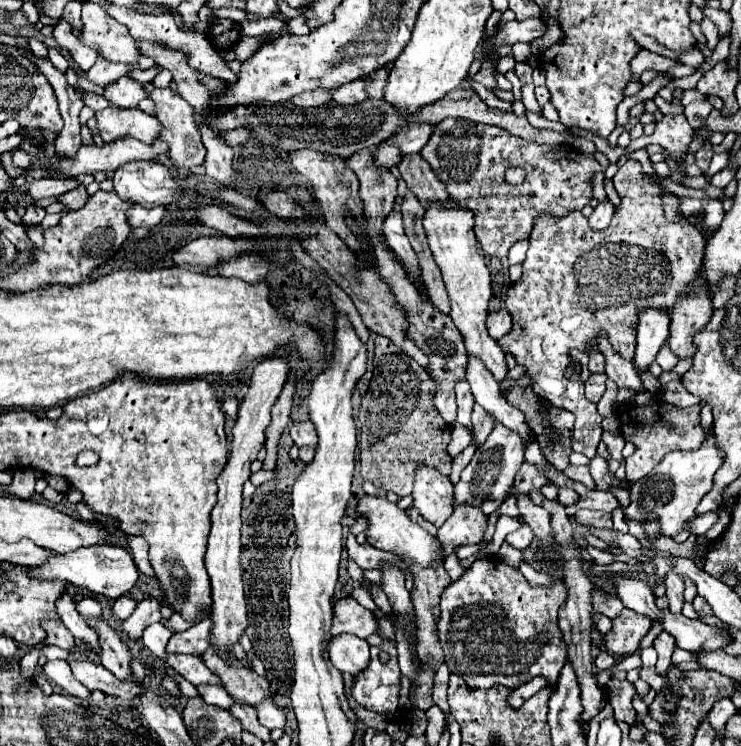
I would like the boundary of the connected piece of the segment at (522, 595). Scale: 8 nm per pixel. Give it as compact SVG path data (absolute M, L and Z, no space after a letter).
M485 556L471 564L465 574L451 582L443 594L441 594L441 614L437 622L437 636L445 652L445 664L453 674L459 674L467 686L487 690L495 684L517 688L525 682L529 682L535 676L543 676L549 686L553 688L553 682L557 682L557 674L561 672L561 666L567 662L567 648L563 642L563 634L557 626L557 610L565 602L565 586L561 582L551 586L529 586L527 578L505 564L497 556Z

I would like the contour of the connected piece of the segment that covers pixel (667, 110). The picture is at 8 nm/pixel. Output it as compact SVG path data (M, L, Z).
M658 94L655 95L653 101L663 114L683 114L684 106L681 103L668 103Z

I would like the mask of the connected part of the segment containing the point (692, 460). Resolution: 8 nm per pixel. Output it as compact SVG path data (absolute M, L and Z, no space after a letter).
M715 434L705 436L705 442L695 452L673 452L667 454L659 464L667 464L667 480L637 480L631 484L631 504L627 508L627 516L635 522L649 522L659 520L663 534L671 536L675 532L683 530L683 524L695 516L695 508L701 502L701 498L711 490L713 486L713 474L721 468L725 460L725 454L717 448Z

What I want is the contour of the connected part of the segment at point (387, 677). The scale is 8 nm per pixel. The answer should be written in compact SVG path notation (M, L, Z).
M383 638L385 652L391 660L387 664L379 662L379 652L371 654L369 666L365 672L357 674L351 684L353 700L373 712L383 714L387 720L405 720L399 714L399 696L401 696L401 672L397 666L397 646L395 642Z

